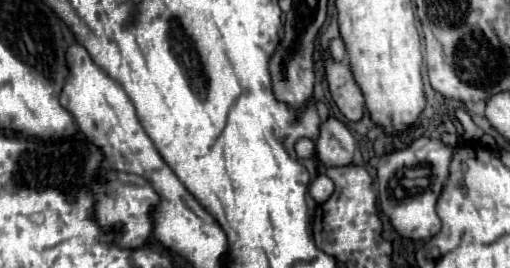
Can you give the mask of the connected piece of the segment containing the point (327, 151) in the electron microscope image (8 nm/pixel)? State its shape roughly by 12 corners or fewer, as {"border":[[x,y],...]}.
{"border":[[334,116],[320,124],[318,158],[326,166],[352,162],[356,140]]}

